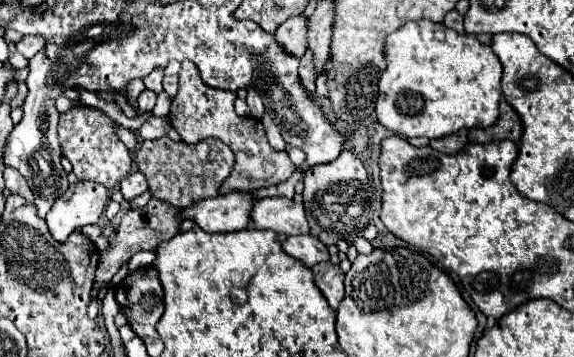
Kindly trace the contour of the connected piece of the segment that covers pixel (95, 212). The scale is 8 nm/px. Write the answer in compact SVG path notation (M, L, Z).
M78 181L52 205L46 225L54 241L62 243L68 235L84 225L98 223L108 201L108 191L92 181Z

